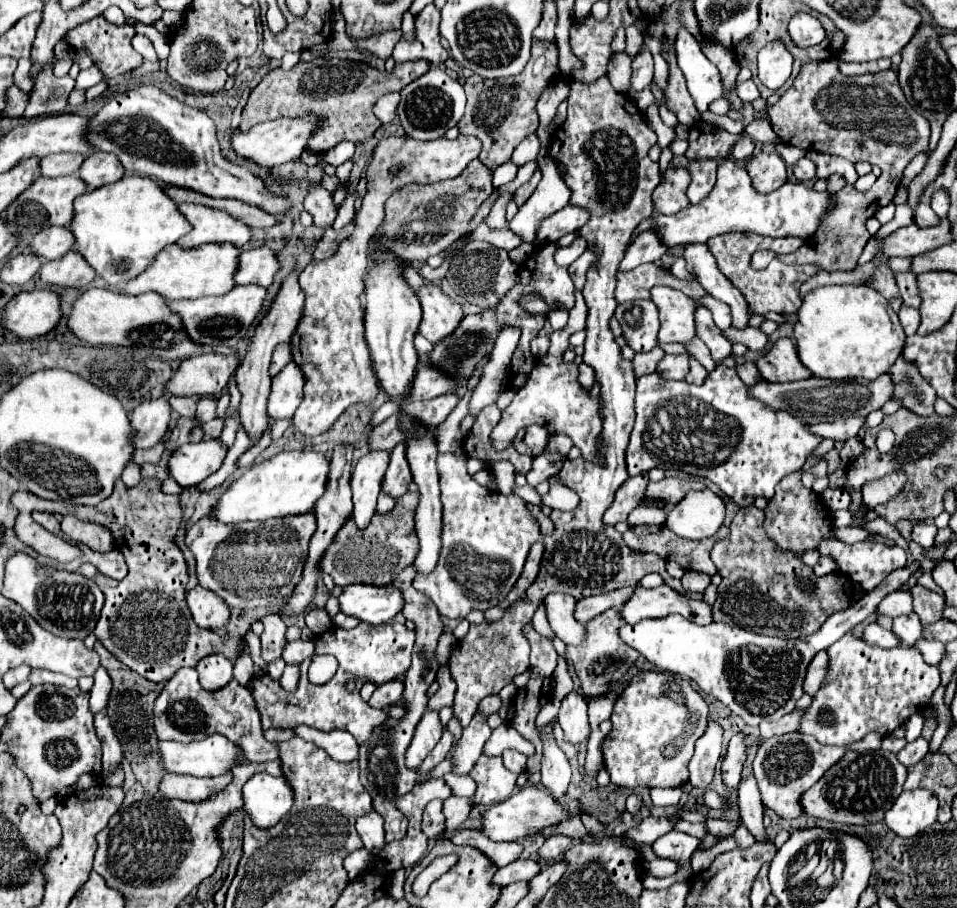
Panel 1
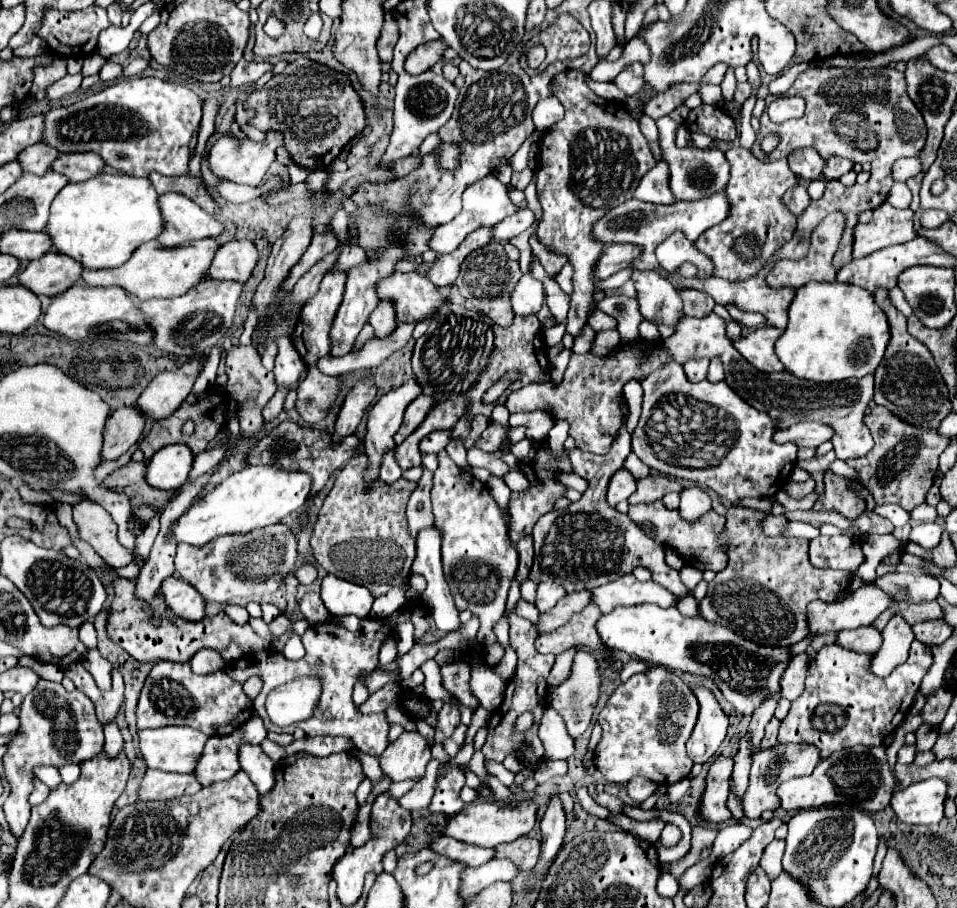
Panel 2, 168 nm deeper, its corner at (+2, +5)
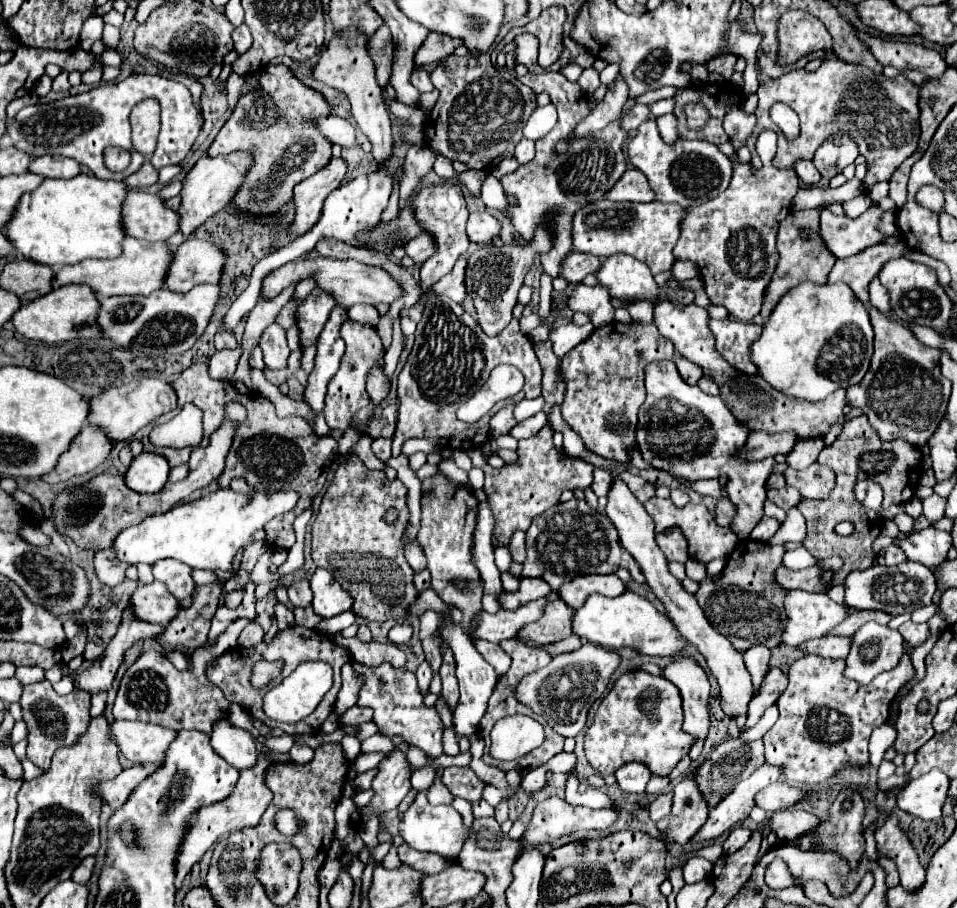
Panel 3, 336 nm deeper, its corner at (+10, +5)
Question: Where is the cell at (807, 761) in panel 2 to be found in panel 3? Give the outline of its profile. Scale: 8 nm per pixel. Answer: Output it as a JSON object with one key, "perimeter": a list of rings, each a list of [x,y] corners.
{"perimeter":[[[767,762],[755,768],[755,772],[747,780],[739,782],[725,800],[721,800],[715,808],[711,808],[707,822],[693,836],[693,842],[709,842],[727,832],[737,822],[745,820],[749,812],[755,808],[755,796],[771,782],[777,782],[781,770],[783,770],[781,766],[773,766]]]}

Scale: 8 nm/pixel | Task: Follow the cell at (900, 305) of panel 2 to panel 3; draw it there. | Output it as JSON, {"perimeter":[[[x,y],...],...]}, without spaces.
{"perimeter":[[[875,278],[873,284],[869,286],[869,294],[871,294],[871,304],[875,308],[879,308],[883,314],[889,314],[891,312],[891,304],[889,304],[889,292],[887,288],[881,286],[881,282]]]}

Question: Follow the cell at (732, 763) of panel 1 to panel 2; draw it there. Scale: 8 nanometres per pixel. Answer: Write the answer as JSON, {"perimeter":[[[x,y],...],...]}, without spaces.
{"perimeter":[[[719,756],[709,768],[705,778],[705,792],[699,802],[699,816],[709,822],[727,822],[731,818],[729,808],[725,806],[729,794],[729,778],[733,772],[733,758]]]}

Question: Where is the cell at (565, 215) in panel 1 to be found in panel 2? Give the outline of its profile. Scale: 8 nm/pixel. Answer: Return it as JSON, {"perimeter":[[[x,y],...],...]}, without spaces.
{"perimeter":[[[527,208],[515,212],[513,216],[507,216],[507,220],[501,220],[499,224],[495,224],[495,226],[491,228],[493,240],[497,240],[497,242],[507,242],[507,240],[515,238],[515,236],[519,236],[521,232],[525,232],[527,228],[531,228],[533,220],[535,220],[535,218],[533,218],[531,210],[527,210]]]}

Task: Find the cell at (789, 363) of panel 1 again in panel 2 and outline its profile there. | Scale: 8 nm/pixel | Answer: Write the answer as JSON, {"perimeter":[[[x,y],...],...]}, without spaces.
{"perimeter":[[[763,326],[749,334],[741,334],[737,340],[733,340],[733,346],[741,356],[753,364],[761,372],[781,372],[783,364],[773,352],[775,340],[781,336],[779,328]]]}

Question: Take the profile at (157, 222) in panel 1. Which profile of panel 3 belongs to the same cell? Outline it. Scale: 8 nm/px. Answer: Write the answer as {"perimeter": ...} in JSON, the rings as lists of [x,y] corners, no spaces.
{"perimeter":[[[79,174],[71,180],[47,178],[35,192],[23,196],[15,220],[3,230],[15,248],[29,260],[61,268],[89,258],[117,258],[127,238],[123,224],[123,204],[129,194],[127,184]]]}

